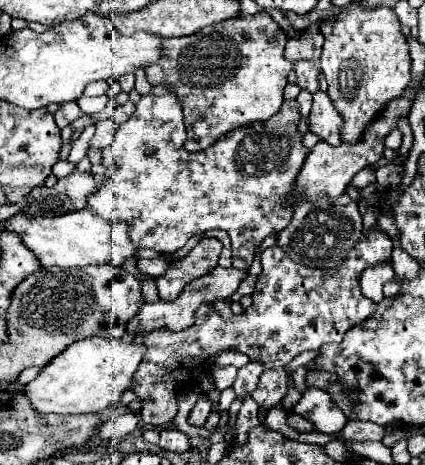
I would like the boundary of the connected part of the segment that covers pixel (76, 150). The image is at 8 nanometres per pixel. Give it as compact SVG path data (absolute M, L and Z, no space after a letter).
M93 125L83 129L81 135L79 135L79 139L73 141L73 149L71 149L71 155L73 155L73 157L83 157L83 155L87 153L87 149L89 149L89 141L91 141L93 133L95 133L95 127L93 127Z

